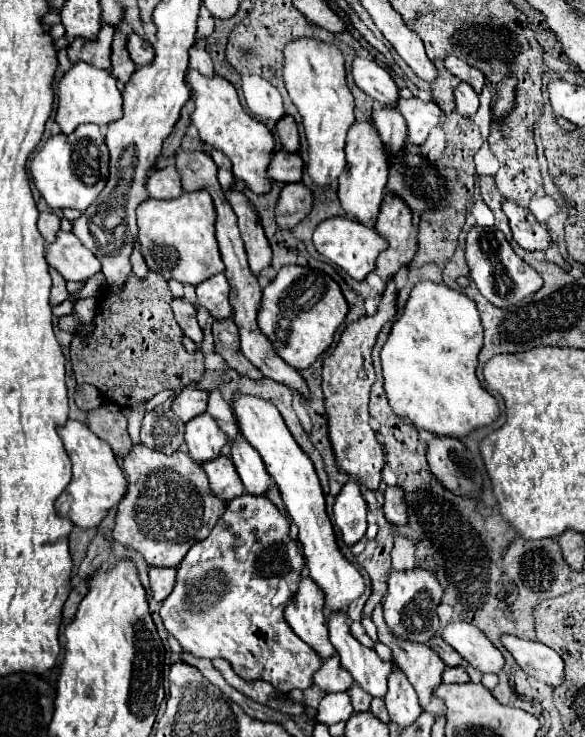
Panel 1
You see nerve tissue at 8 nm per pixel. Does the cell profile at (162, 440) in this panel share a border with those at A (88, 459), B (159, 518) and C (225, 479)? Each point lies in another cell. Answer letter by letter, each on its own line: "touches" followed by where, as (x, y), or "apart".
A: apart
B: touches (159, 450)
C: apart

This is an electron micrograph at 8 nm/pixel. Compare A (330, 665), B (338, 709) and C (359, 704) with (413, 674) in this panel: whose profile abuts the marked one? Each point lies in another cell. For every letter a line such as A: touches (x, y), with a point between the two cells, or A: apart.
A: apart
B: apart
C: apart

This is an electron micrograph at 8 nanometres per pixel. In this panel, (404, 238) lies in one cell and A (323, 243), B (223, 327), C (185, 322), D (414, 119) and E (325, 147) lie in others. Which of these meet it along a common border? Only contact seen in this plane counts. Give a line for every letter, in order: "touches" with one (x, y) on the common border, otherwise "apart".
A: touches (384, 249)
B: apart
C: apart
D: apart
E: apart

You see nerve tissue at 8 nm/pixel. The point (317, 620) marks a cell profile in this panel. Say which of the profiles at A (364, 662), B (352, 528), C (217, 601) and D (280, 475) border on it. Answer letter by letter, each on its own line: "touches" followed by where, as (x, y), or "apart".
A: touches (329, 638)
B: apart
C: touches (293, 630)
D: touches (323, 597)

